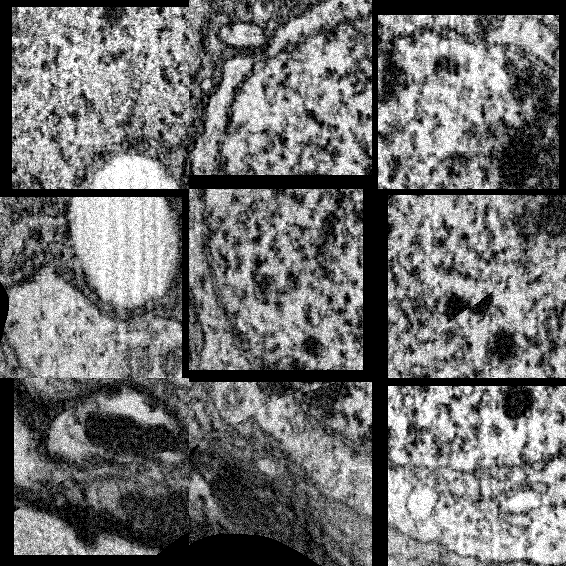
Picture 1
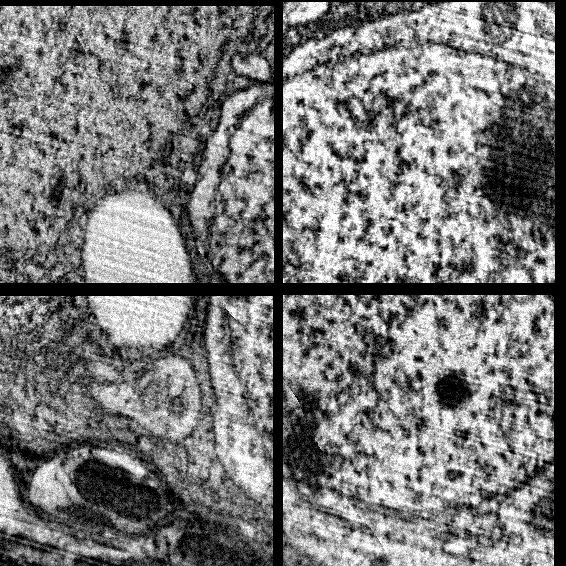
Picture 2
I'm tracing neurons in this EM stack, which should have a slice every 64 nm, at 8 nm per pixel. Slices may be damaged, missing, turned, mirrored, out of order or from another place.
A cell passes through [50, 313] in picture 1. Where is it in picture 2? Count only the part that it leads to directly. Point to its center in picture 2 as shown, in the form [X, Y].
[166, 401]

